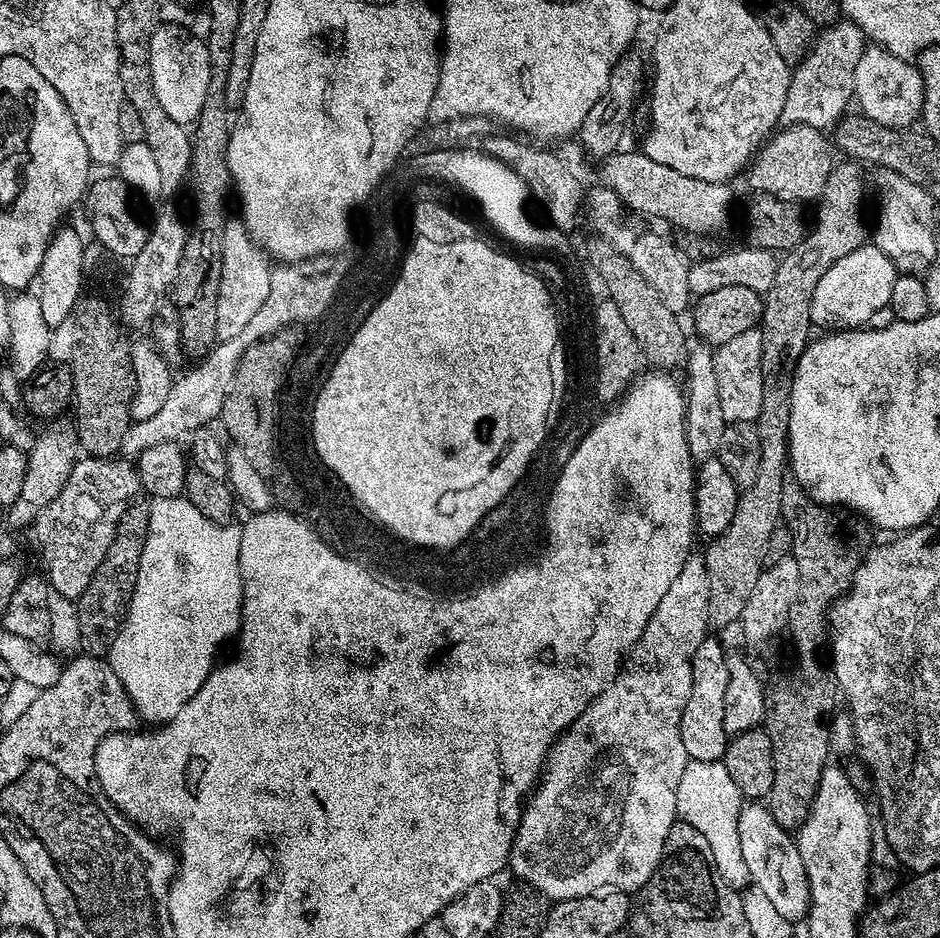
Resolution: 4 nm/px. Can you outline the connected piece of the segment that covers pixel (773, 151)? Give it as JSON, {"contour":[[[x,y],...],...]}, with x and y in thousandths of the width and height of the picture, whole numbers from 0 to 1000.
{"contour":[[[840,132],[831,135],[803,163],[795,180],[794,189],[796,188],[796,196],[800,199],[799,204],[819,207],[823,211],[832,211],[836,215],[852,220],[859,219],[859,213],[861,215],[871,213],[879,198],[879,190],[883,190],[887,178],[886,159],[883,157],[882,146],[880,149],[877,145],[880,144],[873,138],[856,132]]]}

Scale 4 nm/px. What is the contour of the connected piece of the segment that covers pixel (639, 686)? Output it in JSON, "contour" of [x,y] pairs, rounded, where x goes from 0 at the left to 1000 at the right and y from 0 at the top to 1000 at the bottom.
{"contour":[[[733,591],[728,600],[728,607],[713,620],[713,629],[700,642],[700,650],[687,663],[687,672],[679,680],[679,684],[671,691],[660,710],[660,716],[654,725],[643,735],[636,745],[629,746],[615,761],[615,765],[606,773],[604,779],[591,786],[587,797],[583,802],[583,809],[579,812],[579,821],[574,824],[573,833],[566,841],[556,858],[553,875],[549,882],[549,891],[545,896],[545,905],[540,912],[539,924],[550,935],[550,939],[568,945],[584,961],[610,959],[611,957],[623,957],[639,953],[676,953],[687,939],[696,932],[696,928],[702,922],[702,916],[706,913],[709,893],[713,889],[716,878],[720,877],[719,856],[721,855],[721,834],[726,834],[726,821],[730,821],[733,808],[730,804],[730,795],[726,795],[726,757],[730,757],[730,744],[734,744],[734,731],[736,730],[736,703],[738,693],[747,689],[750,678],[754,677],[753,643],[755,642],[755,616],[751,613],[751,599],[748,592]]]}

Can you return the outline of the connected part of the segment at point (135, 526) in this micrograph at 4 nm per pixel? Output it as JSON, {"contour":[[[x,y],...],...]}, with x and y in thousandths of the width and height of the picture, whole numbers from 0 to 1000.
{"contour":[[[146,531],[126,553],[124,567],[117,579],[113,593],[96,617],[96,623],[85,638],[80,641],[81,657],[85,668],[84,694],[91,699],[114,700],[126,672],[132,665],[138,638],[147,616],[147,603],[151,599],[151,586],[160,565],[160,537],[156,532]]]}

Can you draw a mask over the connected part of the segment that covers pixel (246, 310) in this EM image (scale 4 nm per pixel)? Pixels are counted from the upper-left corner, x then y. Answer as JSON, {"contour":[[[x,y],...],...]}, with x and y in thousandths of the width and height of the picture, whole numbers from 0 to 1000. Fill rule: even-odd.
{"contour":[[[254,232],[239,233],[236,245],[236,297],[232,300],[232,343],[230,344],[230,357],[234,362],[249,360],[249,356],[254,356],[262,348],[262,343],[266,343],[266,339],[274,335],[279,322],[283,322],[283,317],[287,313],[289,289],[286,274],[262,245],[260,236]]]}

